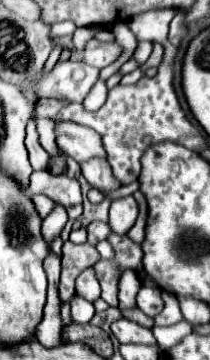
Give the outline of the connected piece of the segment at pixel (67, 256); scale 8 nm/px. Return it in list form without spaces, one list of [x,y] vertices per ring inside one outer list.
[[[64,241],[62,247],[62,277],[60,277],[60,299],[68,301],[74,295],[74,287],[76,287],[76,277],[80,275],[80,271],[92,267],[96,261],[100,259],[96,247],[82,243],[82,245],[74,245],[70,241]]]

